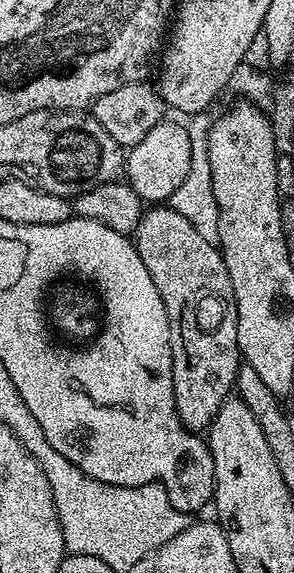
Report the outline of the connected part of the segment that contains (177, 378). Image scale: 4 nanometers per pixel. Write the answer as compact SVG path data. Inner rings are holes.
M152 206L145 211L134 233L134 243L142 262L146 262L146 270L150 270L150 278L154 278L154 286L158 286L158 294L162 294L162 306L166 306L172 343L174 394L180 422L190 432L203 433L212 425L225 400L233 395L242 363L238 346L238 306L224 254L217 245L206 242L206 238L194 230L194 225L170 206Z

